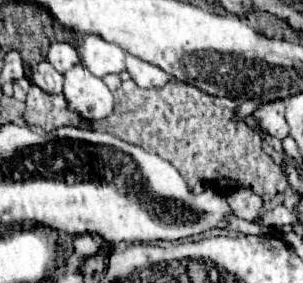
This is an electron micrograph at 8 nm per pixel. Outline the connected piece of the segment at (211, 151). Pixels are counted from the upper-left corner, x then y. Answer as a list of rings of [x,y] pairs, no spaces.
[[[171,79],[163,87],[141,89],[135,81],[123,81],[121,87],[113,91],[115,107],[113,113],[99,121],[83,119],[81,115],[69,111],[63,95],[49,95],[39,87],[31,87],[25,99],[25,121],[27,125],[41,127],[43,131],[55,131],[59,127],[85,127],[93,131],[109,131],[111,135],[139,145],[149,153],[157,153],[181,171],[185,181],[193,187],[197,181],[215,183],[223,179],[233,187],[251,187],[265,201],[271,201],[279,191],[287,189],[287,179],[281,167],[263,151],[261,135],[249,129],[245,121],[235,119],[239,103],[233,99],[217,99],[201,89]]]

